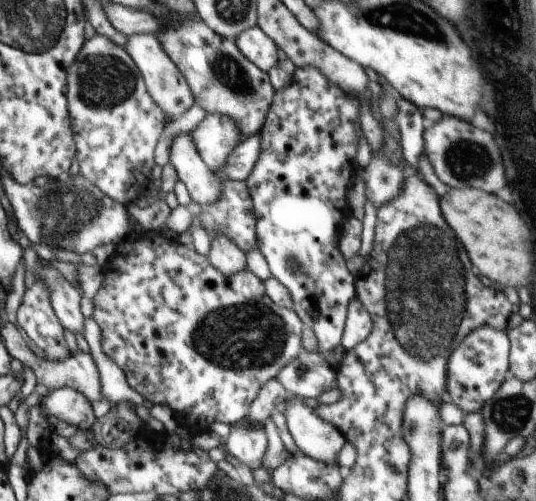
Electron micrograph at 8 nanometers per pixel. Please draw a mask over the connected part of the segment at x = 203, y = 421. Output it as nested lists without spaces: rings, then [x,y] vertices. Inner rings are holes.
[[[142,230],[138,233],[130,233],[115,244],[114,255],[103,268],[103,281],[95,296],[93,296],[92,318],[101,331],[101,350],[107,354],[121,372],[127,378],[127,385],[137,392],[144,400],[152,405],[167,406],[173,412],[173,418],[178,424],[187,429],[190,435],[209,432],[210,425],[214,422],[226,425],[235,425],[243,419],[251,402],[257,398],[261,386],[267,380],[276,377],[289,360],[298,357],[301,348],[301,322],[298,315],[289,308],[279,308],[267,298],[264,292],[263,281],[258,280],[246,269],[235,272],[231,276],[223,276],[219,270],[215,270],[205,256],[200,256],[191,246],[183,246],[175,242],[173,238],[165,238],[161,232]]]

